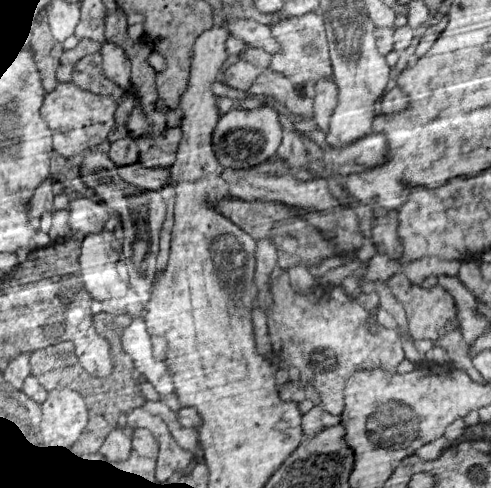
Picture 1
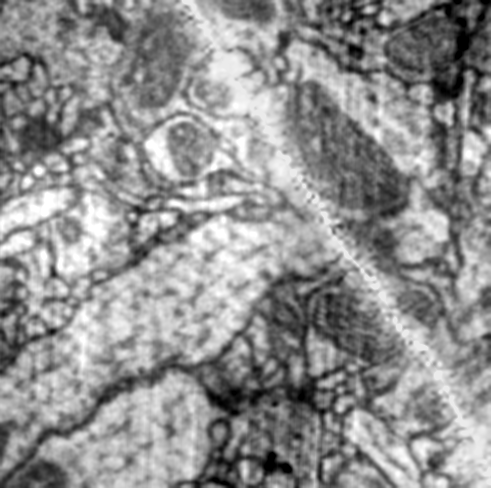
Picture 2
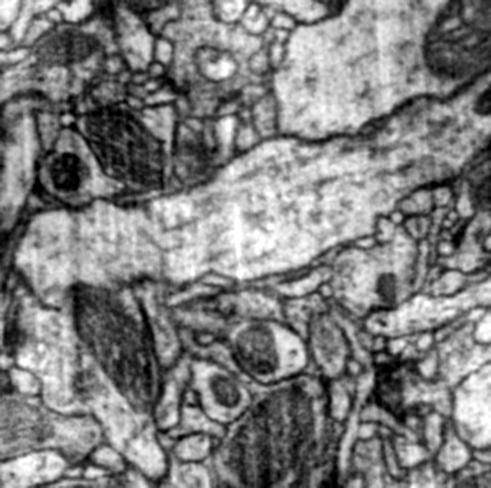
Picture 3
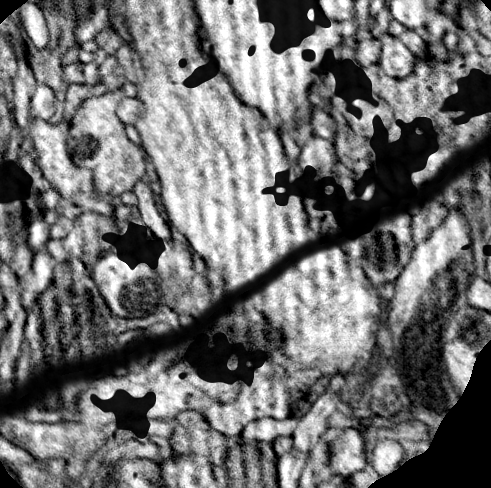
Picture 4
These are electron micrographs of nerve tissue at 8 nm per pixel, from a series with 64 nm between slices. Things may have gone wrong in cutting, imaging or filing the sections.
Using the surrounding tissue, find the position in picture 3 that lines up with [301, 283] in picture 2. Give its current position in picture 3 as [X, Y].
[171, 196]

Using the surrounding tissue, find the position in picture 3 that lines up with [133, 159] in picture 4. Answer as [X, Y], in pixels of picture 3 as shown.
[349, 261]

